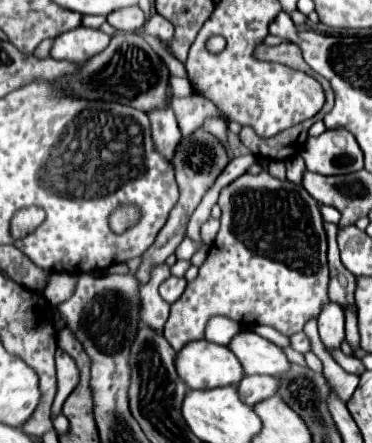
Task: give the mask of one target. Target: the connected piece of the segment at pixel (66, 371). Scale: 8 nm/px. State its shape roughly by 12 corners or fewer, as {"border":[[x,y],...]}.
{"border":[[62,349],[56,351],[58,393],[52,419],[78,385],[78,367]]}

